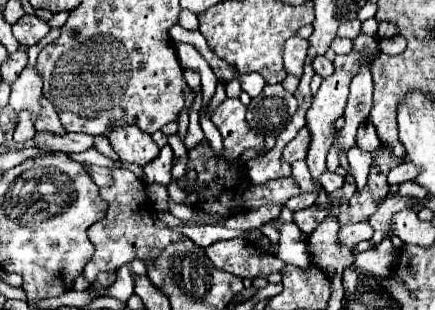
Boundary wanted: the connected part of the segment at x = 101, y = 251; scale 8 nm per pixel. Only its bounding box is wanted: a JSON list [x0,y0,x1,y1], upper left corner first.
[84,168,182,284]

